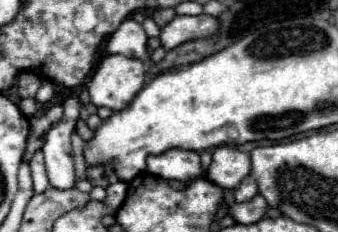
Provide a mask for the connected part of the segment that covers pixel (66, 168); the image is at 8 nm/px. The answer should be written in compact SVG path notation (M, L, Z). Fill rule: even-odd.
M70 96L64 100L62 106L64 106L64 116L46 132L42 152L50 184L58 190L68 190L74 188L76 182L70 138L74 134L74 126L78 120L78 98Z

